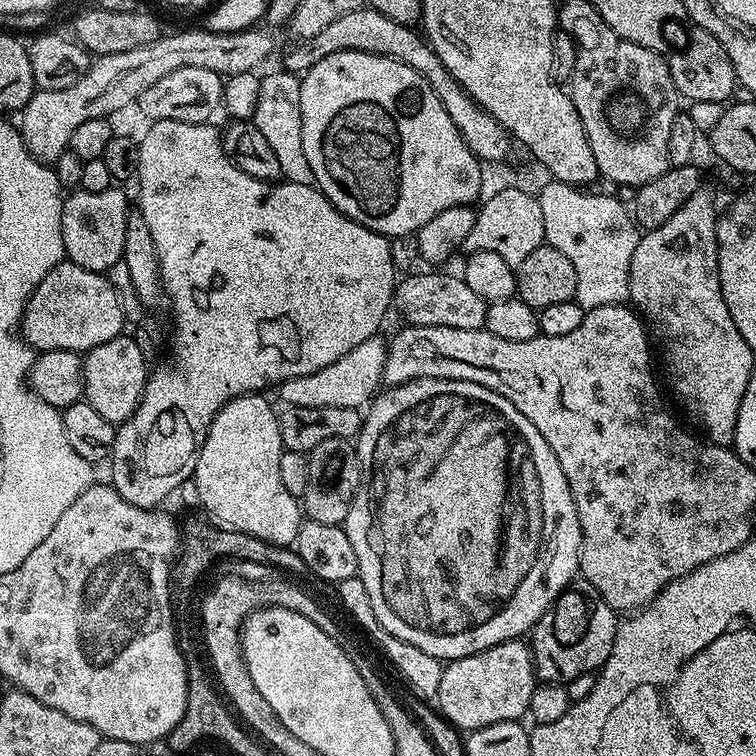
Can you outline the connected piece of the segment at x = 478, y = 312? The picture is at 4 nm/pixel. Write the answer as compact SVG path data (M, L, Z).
M424 270L399 281L394 297L395 311L400 311L403 323L408 326L454 326L454 330L484 328L489 303L475 290L466 286L463 275L451 276L448 270Z

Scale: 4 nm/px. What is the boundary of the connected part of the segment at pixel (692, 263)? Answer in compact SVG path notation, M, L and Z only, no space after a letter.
M701 186L686 200L662 226L649 228L637 239L634 258L630 258L629 301L642 317L649 333L660 343L668 372L672 375L672 388L680 395L684 408L704 427L703 435L713 444L731 445L736 439L738 406L742 406L742 394L746 394L746 382L754 370L754 353L746 346L746 338L734 326L730 310L726 310L726 298L722 298L722 286L718 274L716 253L716 196Z

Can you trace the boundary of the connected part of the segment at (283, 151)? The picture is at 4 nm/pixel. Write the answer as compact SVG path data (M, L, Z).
M277 70L260 81L258 90L258 106L254 114L250 117L253 124L258 126L258 130L264 137L266 143L272 147L274 154L282 165L282 177L290 184L311 184L315 185L314 170L310 170L310 161L306 158L306 150L302 150L302 110L300 109L300 81L301 77L294 72Z

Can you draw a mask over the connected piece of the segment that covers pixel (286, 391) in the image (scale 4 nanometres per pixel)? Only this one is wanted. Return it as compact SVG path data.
M377 334L366 338L350 354L345 354L343 358L338 358L338 362L330 362L330 366L322 366L322 370L314 370L314 374L306 374L298 378L290 378L285 384L279 385L281 405L297 408L298 406L346 406L347 408L363 409L381 391L384 379L384 363L388 346L383 335Z

